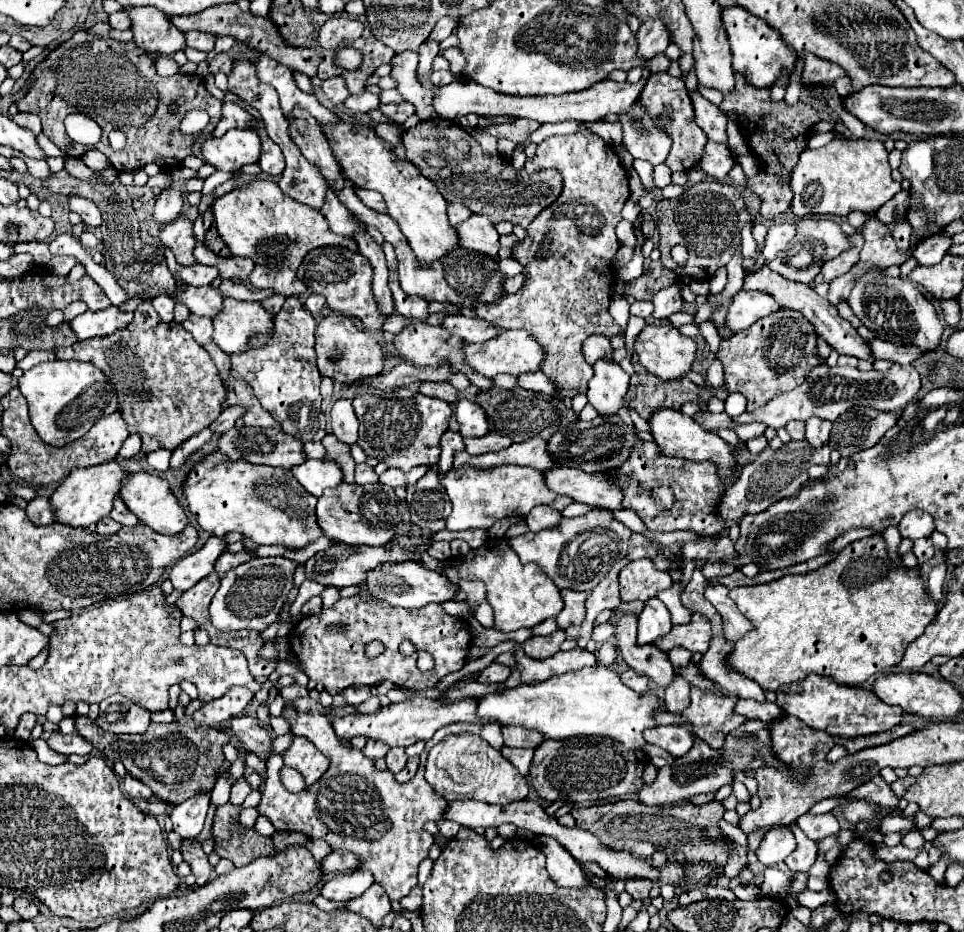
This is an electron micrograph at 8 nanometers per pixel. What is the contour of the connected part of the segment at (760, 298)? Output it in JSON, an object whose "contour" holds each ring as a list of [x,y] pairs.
{"contour":[[[739,290],[733,298],[733,304],[727,314],[727,326],[735,334],[777,310],[781,310],[781,306],[777,304],[777,300],[771,294]]]}

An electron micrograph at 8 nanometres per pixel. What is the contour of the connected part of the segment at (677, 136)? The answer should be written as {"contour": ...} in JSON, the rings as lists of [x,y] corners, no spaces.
{"contour":[[[667,72],[653,74],[653,76],[649,76],[639,98],[641,98],[641,104],[649,110],[649,114],[653,114],[653,118],[657,118],[657,122],[661,122],[661,126],[665,126],[665,130],[673,138],[673,148],[671,148],[671,154],[665,164],[673,172],[691,170],[701,160],[701,150],[707,144],[707,136],[695,124],[695,114],[693,114],[693,106],[689,102],[687,90],[685,90],[685,82],[681,78],[669,76]]]}

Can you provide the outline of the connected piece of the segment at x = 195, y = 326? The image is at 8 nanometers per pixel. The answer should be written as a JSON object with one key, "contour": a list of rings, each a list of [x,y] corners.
{"contour":[[[189,314],[187,320],[181,322],[181,326],[185,330],[189,330],[193,334],[193,338],[197,340],[197,344],[207,344],[211,342],[213,338],[213,324],[211,324],[211,318],[201,318],[201,316],[195,316],[195,314]]]}

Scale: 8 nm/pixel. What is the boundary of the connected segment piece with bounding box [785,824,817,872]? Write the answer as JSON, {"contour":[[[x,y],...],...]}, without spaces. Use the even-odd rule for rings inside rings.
{"contour":[[[787,826],[795,832],[795,840],[797,840],[797,848],[785,858],[785,864],[789,866],[791,872],[809,872],[809,868],[815,862],[817,856],[817,842],[809,840],[805,834],[801,834],[799,826]]]}

